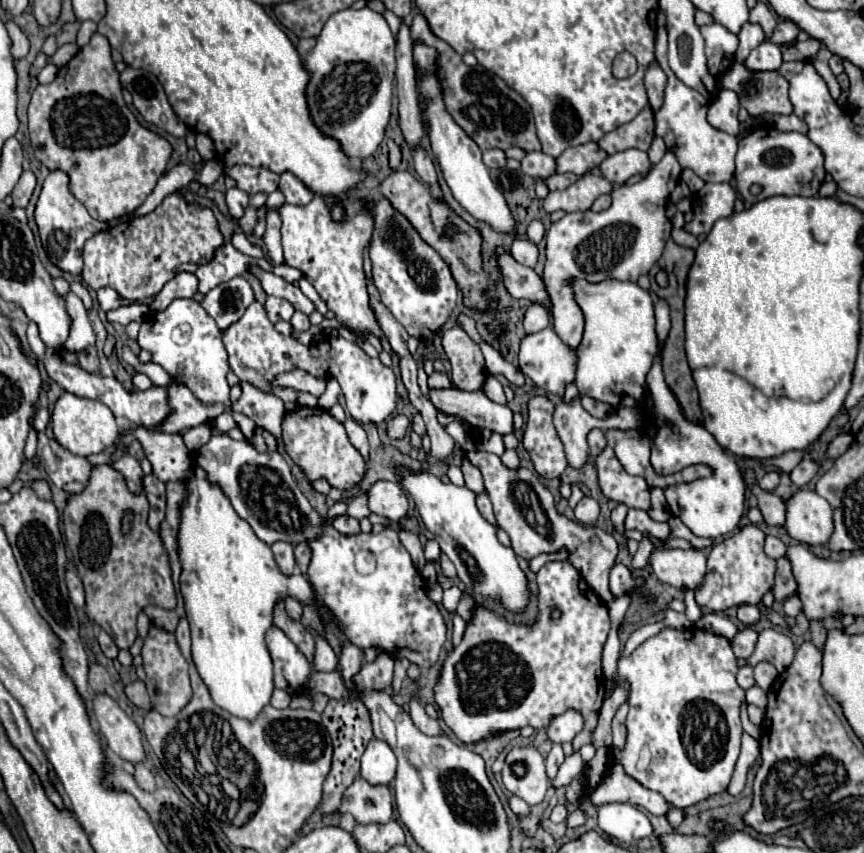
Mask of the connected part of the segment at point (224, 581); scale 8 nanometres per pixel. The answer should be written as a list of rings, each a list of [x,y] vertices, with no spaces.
[[[192,466],[184,478],[184,486],[186,486],[186,498],[180,504],[178,556],[182,562],[180,592],[184,598],[186,618],[190,622],[190,632],[192,632],[192,660],[204,684],[210,688],[212,700],[222,710],[244,720],[254,720],[262,712],[262,708],[270,702],[274,690],[272,658],[266,648],[264,636],[272,626],[272,612],[276,602],[288,596],[296,598],[300,604],[314,606],[318,616],[326,624],[336,624],[336,626],[340,624],[336,622],[328,606],[318,608],[318,596],[312,584],[302,574],[286,576],[280,572],[270,552],[270,546],[258,540],[250,524],[234,512],[228,496],[222,492],[218,484],[212,484],[208,480],[206,470],[202,470],[200,466]]]

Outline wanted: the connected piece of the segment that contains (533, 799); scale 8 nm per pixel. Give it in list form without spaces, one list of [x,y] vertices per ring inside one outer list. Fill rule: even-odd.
[[[534,746],[512,748],[506,756],[502,780],[514,796],[522,798],[530,806],[540,804],[548,790],[542,754]]]

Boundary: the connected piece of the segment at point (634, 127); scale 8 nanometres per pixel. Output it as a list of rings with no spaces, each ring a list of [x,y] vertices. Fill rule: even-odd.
[[[646,106],[632,122],[622,124],[614,132],[608,132],[604,138],[600,138],[608,140],[608,144],[600,144],[600,148],[606,150],[608,154],[628,148],[648,150],[652,138],[654,138],[654,112]]]

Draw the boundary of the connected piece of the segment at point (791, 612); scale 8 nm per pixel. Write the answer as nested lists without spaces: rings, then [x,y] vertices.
[[[794,594],[794,596],[788,596],[788,598],[782,602],[782,608],[784,608],[784,614],[786,614],[786,616],[794,618],[794,616],[802,610],[802,602],[800,602],[800,598]]]

